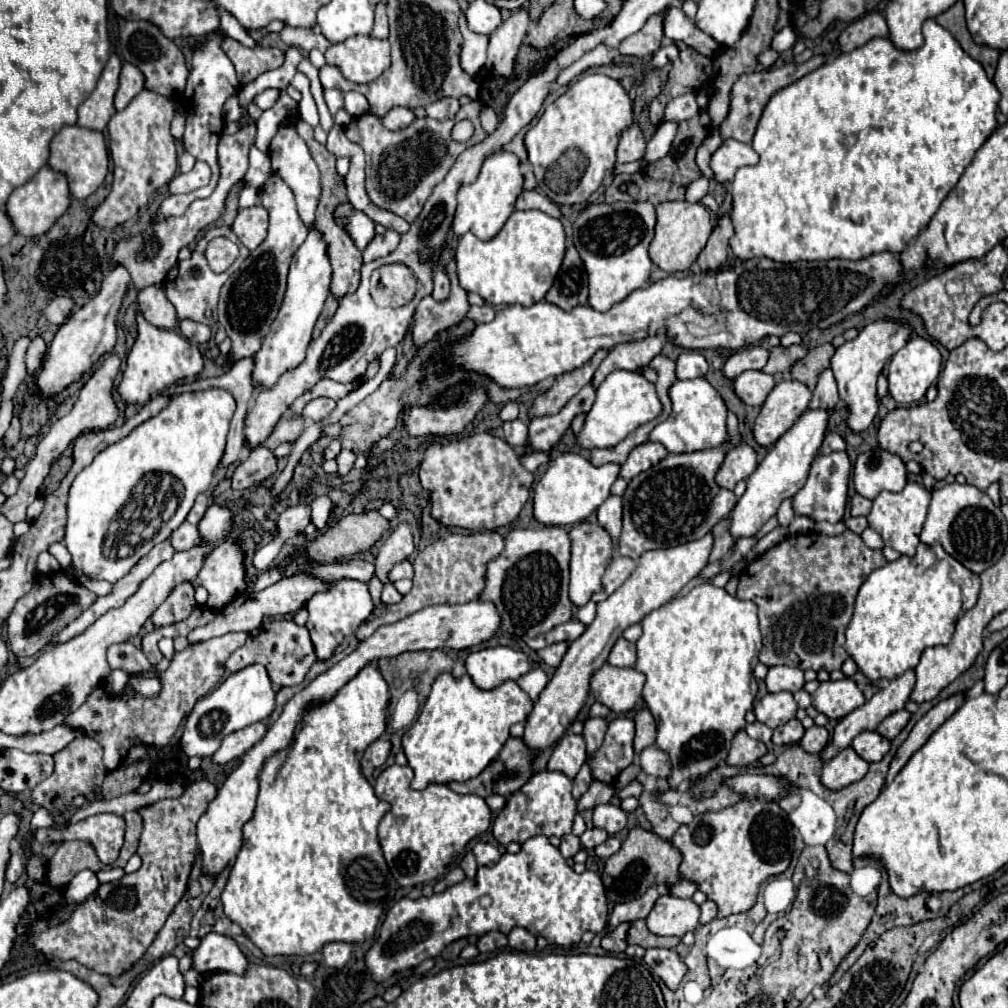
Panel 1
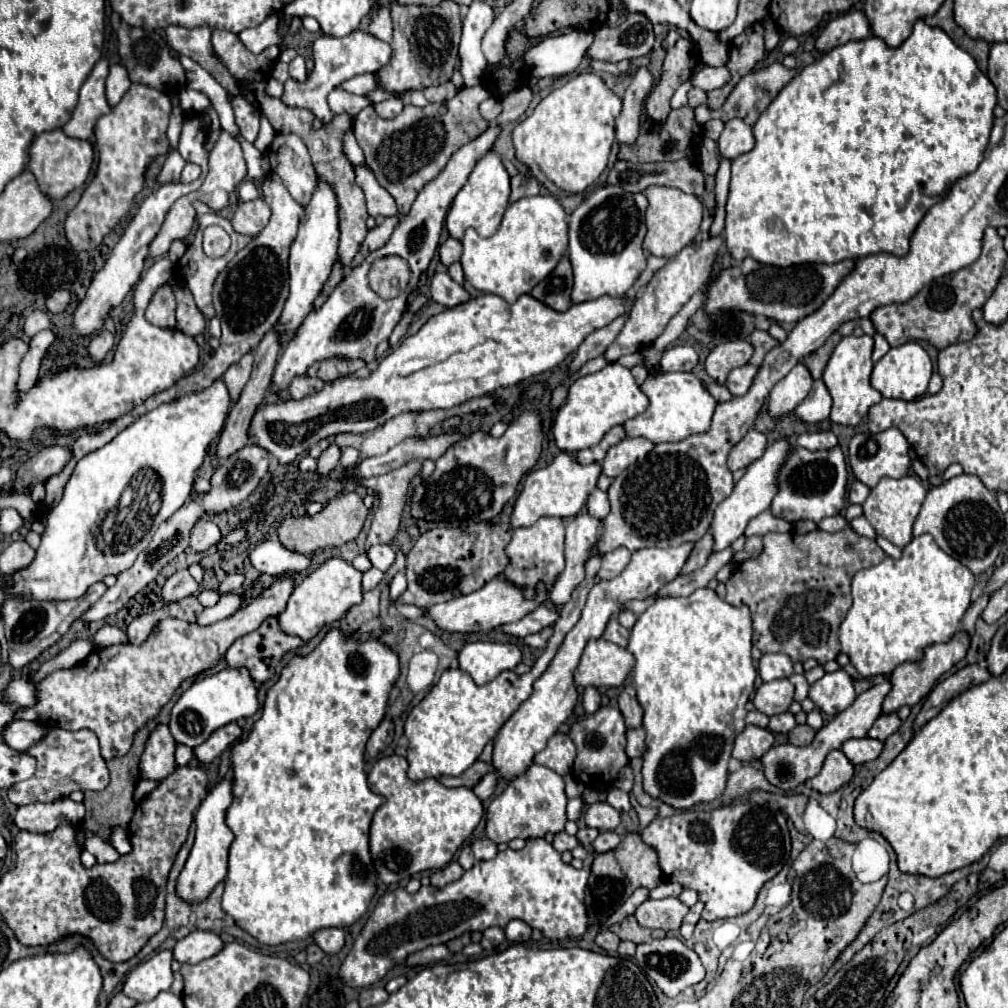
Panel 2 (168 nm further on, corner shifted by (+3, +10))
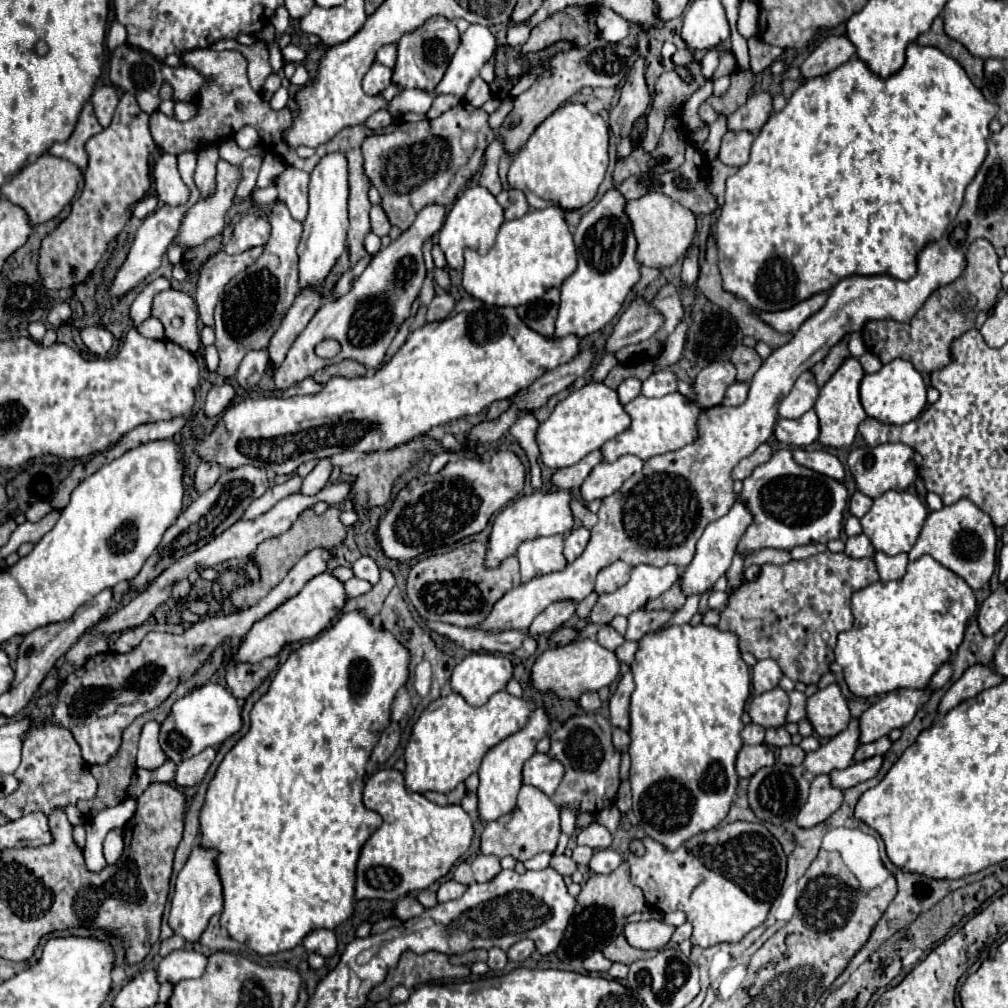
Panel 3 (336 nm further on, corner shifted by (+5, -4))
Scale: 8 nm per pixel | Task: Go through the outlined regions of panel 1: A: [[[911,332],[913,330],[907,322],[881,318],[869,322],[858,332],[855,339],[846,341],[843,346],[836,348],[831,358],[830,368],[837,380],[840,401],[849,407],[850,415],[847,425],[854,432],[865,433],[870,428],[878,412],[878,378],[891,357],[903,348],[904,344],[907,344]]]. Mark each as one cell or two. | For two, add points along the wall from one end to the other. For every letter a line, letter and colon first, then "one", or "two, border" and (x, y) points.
A: one

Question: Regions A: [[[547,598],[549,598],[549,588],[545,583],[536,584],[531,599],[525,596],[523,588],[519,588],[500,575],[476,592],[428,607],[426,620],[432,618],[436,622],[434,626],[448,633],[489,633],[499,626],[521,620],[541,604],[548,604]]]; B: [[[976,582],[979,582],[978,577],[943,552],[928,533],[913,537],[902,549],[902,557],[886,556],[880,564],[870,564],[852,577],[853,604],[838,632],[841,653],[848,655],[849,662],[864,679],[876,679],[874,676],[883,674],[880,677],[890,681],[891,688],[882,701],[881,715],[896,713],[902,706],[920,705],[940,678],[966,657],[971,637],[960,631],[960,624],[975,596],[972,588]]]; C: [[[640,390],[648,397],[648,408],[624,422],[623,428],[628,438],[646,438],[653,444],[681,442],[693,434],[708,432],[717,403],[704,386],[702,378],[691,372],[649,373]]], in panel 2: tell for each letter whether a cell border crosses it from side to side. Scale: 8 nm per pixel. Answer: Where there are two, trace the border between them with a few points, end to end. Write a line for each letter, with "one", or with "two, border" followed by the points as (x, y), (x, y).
A: one
B: two, border (959, 631), (948, 641), (927, 647), (920, 661), (904, 661), (885, 677)
C: one

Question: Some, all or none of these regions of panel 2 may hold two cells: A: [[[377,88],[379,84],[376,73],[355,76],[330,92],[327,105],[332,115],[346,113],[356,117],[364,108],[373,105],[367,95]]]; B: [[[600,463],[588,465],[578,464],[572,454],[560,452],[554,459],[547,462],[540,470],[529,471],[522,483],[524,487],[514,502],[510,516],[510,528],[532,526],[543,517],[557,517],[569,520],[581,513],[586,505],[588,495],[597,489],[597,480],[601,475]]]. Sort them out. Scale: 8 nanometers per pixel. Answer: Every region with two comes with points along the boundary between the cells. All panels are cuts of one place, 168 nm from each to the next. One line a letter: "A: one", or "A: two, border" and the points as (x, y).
A: two, border (340, 86), (356, 94), (366, 95)
B: one

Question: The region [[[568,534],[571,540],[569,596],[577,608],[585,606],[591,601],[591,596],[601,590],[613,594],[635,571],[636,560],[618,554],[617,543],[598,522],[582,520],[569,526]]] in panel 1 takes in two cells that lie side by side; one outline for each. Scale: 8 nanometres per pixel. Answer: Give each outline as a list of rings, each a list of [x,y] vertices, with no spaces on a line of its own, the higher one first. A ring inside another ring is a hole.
[[[587,519],[569,526],[568,534],[571,540],[569,596],[573,605],[579,608],[590,602],[593,594],[603,590],[603,574],[617,552],[617,543],[606,528]]]
[[[617,552],[614,553],[609,568],[603,574],[602,586],[603,590],[610,595],[619,589],[619,587],[625,583],[625,580],[631,576],[631,573],[635,571],[636,560],[627,556],[621,556]]]

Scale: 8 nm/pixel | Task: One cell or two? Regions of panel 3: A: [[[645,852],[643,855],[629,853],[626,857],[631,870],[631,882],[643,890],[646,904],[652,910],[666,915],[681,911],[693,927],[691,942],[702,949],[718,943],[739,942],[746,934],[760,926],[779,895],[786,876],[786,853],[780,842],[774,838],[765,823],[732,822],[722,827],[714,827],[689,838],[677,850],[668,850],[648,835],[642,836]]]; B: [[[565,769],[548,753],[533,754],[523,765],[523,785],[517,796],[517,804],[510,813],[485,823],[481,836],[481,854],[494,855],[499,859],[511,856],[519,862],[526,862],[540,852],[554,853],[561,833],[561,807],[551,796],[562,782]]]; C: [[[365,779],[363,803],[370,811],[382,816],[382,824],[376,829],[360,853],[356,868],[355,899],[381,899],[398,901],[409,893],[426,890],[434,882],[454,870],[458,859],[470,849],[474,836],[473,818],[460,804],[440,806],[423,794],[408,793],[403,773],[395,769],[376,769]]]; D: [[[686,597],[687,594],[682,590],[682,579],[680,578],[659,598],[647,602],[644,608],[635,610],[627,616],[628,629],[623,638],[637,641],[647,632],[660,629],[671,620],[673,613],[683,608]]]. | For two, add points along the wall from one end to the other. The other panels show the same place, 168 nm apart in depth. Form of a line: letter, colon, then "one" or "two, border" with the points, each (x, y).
A: one
B: two, border (523, 785), (529, 784), (537, 787), (550, 797)
C: one
D: two, border (645, 607), (649, 609), (666, 607), (673, 612)

